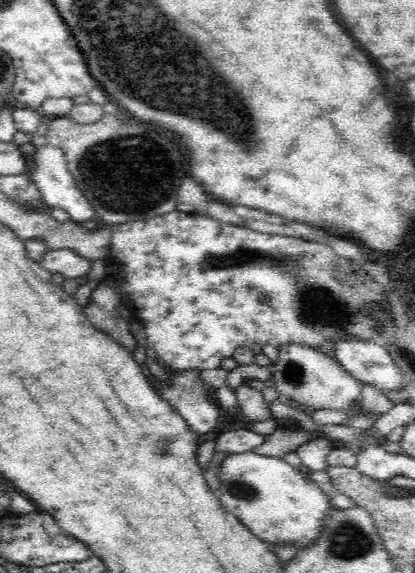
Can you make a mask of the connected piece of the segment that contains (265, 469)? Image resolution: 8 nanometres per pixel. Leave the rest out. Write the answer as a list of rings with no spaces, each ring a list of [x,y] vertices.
[[[252,452],[234,454],[224,459],[219,466],[217,472],[220,483],[218,498],[230,514],[234,514],[246,528],[250,528],[252,534],[256,534],[270,546],[297,542],[300,544],[298,548],[307,547],[320,536],[324,522],[336,511],[331,504],[331,498],[309,477],[310,475],[301,467],[296,468],[280,458],[260,456]]]

